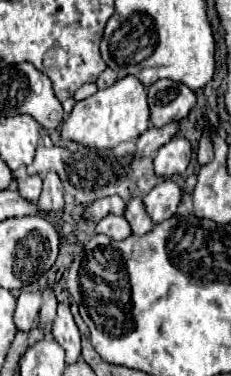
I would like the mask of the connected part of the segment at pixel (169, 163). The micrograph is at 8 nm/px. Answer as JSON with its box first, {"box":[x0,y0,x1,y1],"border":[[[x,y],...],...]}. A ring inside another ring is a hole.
{"box":[154,137,192,177],"border":[[[174,137],[164,147],[158,149],[154,157],[154,171],[160,177],[182,175],[190,163],[192,145],[186,137]]]}

